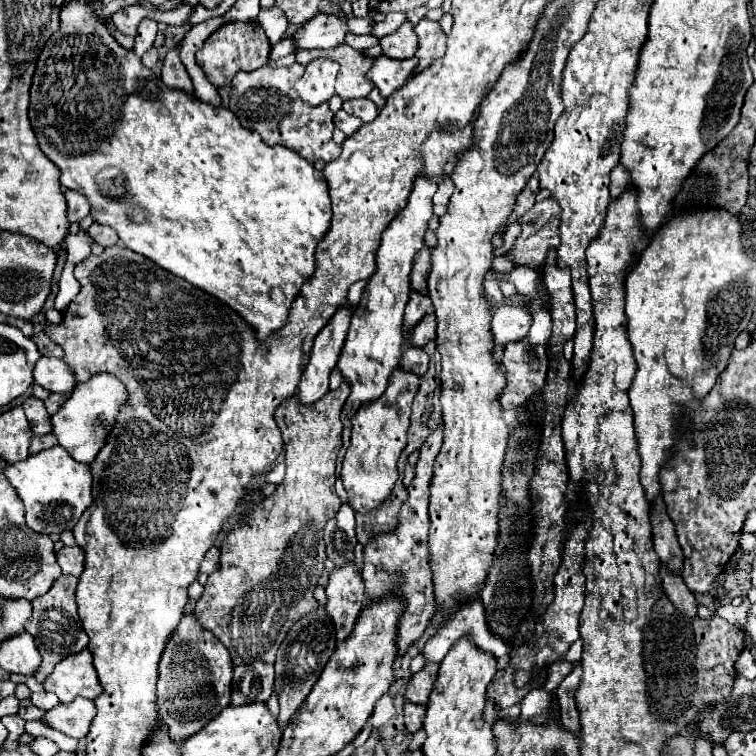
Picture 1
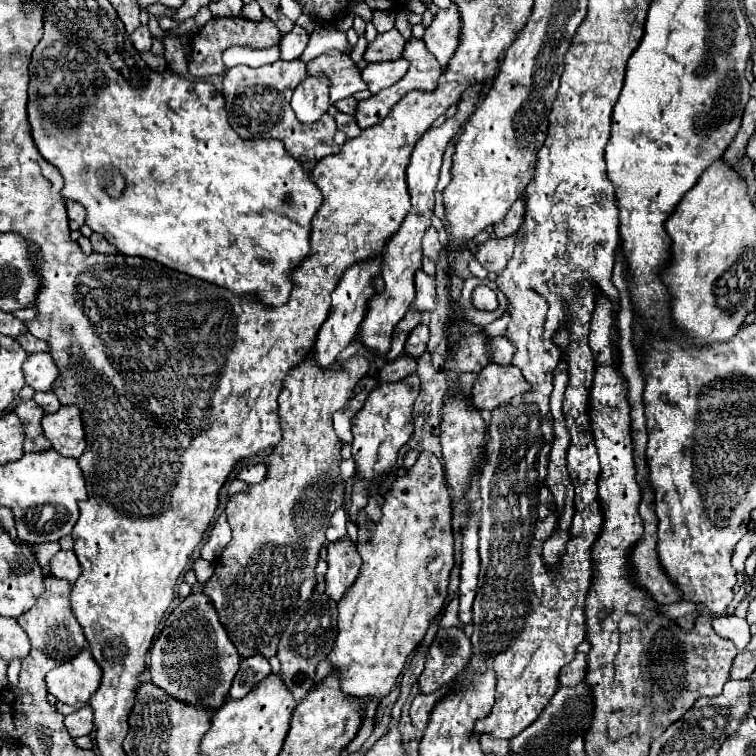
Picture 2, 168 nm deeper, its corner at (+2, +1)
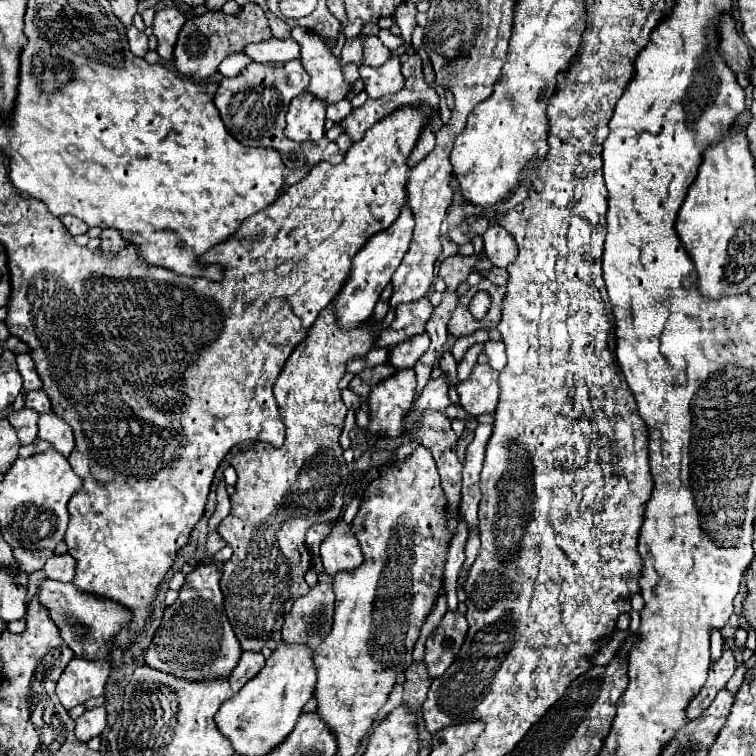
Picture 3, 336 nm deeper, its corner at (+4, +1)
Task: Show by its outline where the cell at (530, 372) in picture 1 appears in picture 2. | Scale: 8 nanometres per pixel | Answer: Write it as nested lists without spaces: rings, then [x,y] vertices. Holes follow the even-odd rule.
[[[488,363],[474,387],[472,387],[472,401],[478,409],[490,409],[494,411],[502,403],[508,403],[514,395],[524,393],[528,389],[528,383],[524,383],[524,377],[520,375],[518,367],[500,365],[500,363]]]

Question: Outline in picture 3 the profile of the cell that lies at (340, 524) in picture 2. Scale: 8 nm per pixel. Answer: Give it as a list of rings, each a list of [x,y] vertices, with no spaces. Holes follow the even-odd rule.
[[[316,523],[314,527],[310,527],[310,531],[306,531],[306,547],[314,555],[318,555],[318,547],[328,531],[330,531],[330,523]]]

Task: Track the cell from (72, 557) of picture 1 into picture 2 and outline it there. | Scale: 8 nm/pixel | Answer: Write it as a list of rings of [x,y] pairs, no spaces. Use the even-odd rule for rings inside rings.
[[[58,551],[50,559],[50,567],[52,567],[50,573],[58,579],[66,579],[66,581],[74,583],[80,577],[80,563],[78,563],[74,551]]]

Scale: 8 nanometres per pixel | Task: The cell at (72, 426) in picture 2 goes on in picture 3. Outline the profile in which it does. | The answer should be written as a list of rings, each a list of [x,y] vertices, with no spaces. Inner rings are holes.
[[[54,413],[40,415],[40,419],[38,419],[38,437],[52,443],[52,447],[58,449],[64,457],[68,457],[70,451],[74,449],[74,433],[72,433],[70,425],[66,425]]]

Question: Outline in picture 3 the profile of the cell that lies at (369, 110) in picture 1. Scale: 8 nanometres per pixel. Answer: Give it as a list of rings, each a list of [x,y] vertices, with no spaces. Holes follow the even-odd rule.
[[[342,99],[342,101],[338,101],[338,103],[330,105],[330,107],[326,107],[326,119],[338,123],[338,121],[342,121],[350,111],[352,111],[350,101],[348,101],[348,99]]]

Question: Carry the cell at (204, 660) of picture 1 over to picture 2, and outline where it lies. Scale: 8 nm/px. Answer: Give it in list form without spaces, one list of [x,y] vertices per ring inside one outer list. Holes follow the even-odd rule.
[[[194,591],[168,615],[164,629],[152,645],[148,671],[152,683],[180,699],[180,703],[216,711],[226,701],[238,665],[240,655],[220,625],[212,603],[208,603],[202,591]]]

